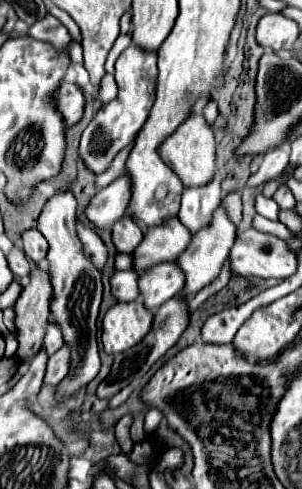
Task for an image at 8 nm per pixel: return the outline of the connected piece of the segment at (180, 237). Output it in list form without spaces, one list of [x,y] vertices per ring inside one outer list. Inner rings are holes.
[[[178,218],[168,220],[164,226],[146,228],[142,242],[132,252],[132,270],[136,270],[136,274],[142,274],[156,264],[176,260],[176,256],[190,244],[190,236],[192,234],[188,228],[184,228],[184,224],[180,224]]]

